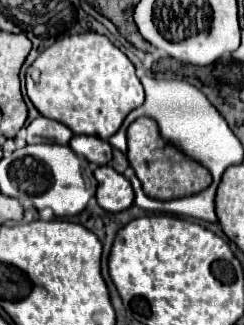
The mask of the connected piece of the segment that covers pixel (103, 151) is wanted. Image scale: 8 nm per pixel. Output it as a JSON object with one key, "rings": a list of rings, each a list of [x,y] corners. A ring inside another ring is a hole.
{"rings":[[[73,136],[69,146],[85,156],[89,162],[95,162],[99,166],[103,164],[109,164],[111,162],[111,152],[113,148],[109,146],[107,140],[101,140],[101,138],[95,138],[95,136]]]}

